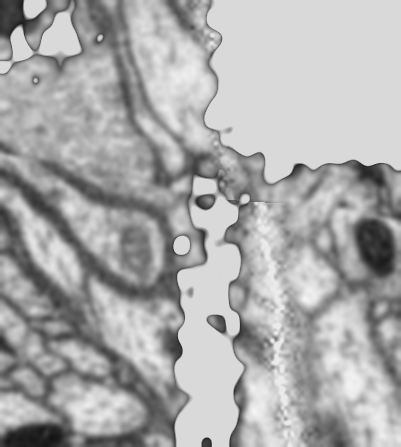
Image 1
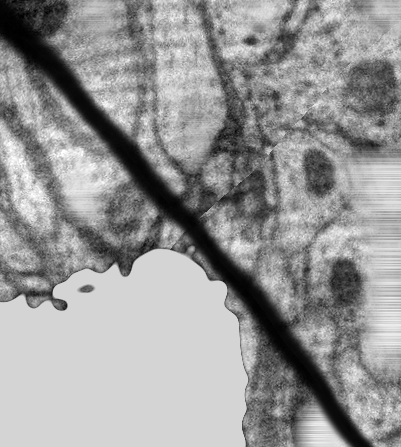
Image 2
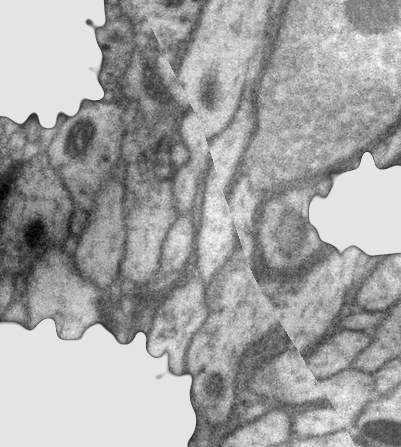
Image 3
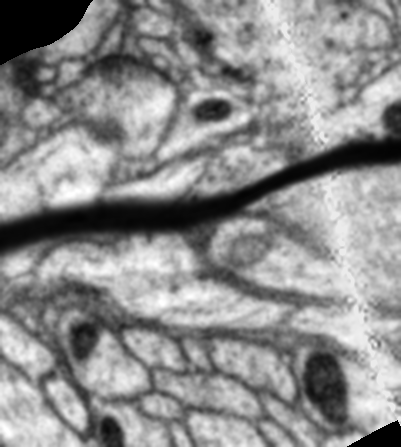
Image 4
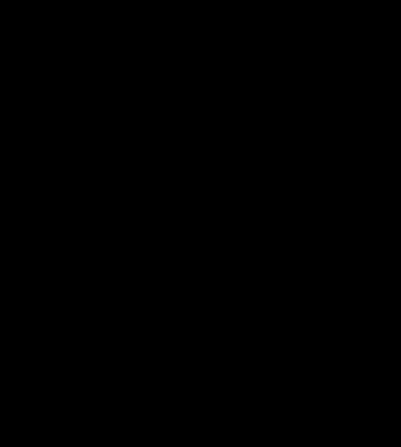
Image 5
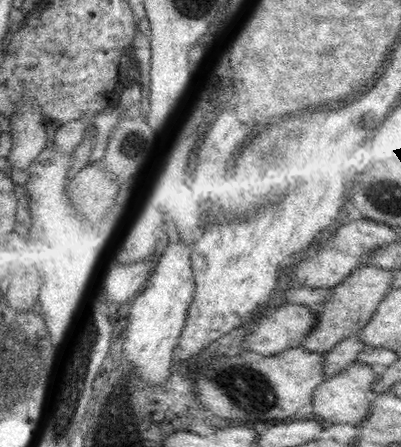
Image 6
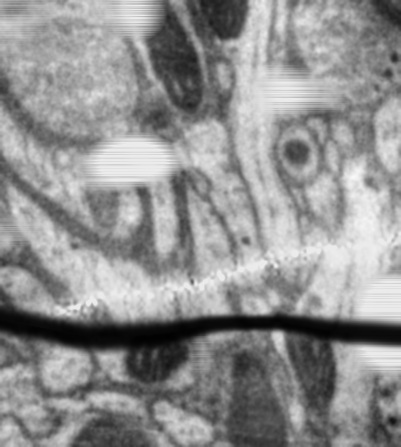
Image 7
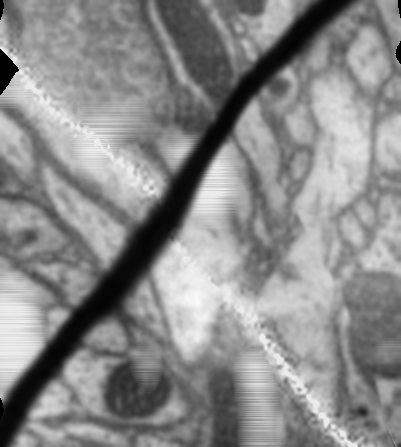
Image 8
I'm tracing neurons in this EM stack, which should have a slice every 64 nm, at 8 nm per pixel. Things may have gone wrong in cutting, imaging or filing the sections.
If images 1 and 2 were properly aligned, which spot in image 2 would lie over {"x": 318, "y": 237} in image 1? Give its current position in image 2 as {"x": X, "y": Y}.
{"x": 289, "y": 269}

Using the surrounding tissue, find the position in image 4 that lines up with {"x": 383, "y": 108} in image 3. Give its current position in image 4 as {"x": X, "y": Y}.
{"x": 399, "y": 294}

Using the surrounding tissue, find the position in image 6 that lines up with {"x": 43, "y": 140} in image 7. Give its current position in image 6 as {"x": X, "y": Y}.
{"x": 336, "y": 100}

